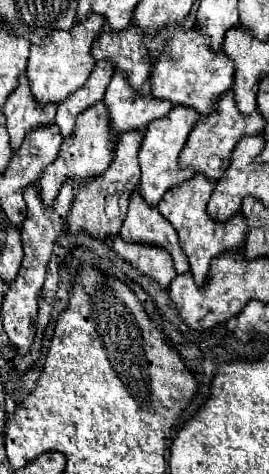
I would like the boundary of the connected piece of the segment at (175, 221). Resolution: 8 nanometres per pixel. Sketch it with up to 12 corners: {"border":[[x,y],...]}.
{"border":[[202,173],[166,191],[158,203],[204,285],[210,261],[244,243],[240,213],[212,221],[216,187]]}

